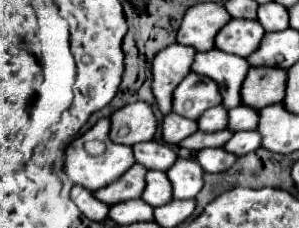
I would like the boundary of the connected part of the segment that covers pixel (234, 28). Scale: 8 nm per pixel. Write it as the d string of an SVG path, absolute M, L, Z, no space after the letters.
M230 19L226 27L222 27L216 35L216 47L228 53L248 57L258 49L258 43L262 41L264 33L266 31L260 27L258 21Z

